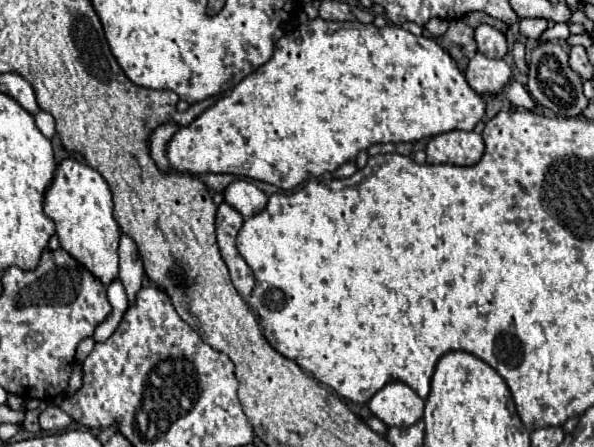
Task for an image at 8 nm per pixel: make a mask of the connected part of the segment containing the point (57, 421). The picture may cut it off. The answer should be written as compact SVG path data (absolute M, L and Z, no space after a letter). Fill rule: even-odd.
M47 407L39 415L39 425L45 431L63 431L65 427L71 425L71 417L67 413L63 413L59 407Z

